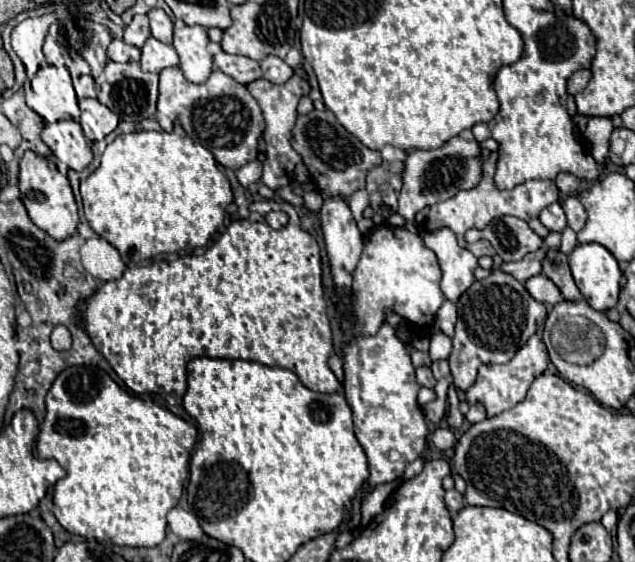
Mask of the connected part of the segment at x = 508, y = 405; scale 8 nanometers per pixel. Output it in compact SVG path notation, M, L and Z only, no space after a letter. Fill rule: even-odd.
M532 335L528 343L516 353L516 357L504 365L482 365L478 371L476 383L466 391L466 401L472 405L476 401L482 401L486 405L488 417L494 417L506 409L512 409L516 403L524 401L528 387L532 381L542 375L548 367L548 353L538 335Z

